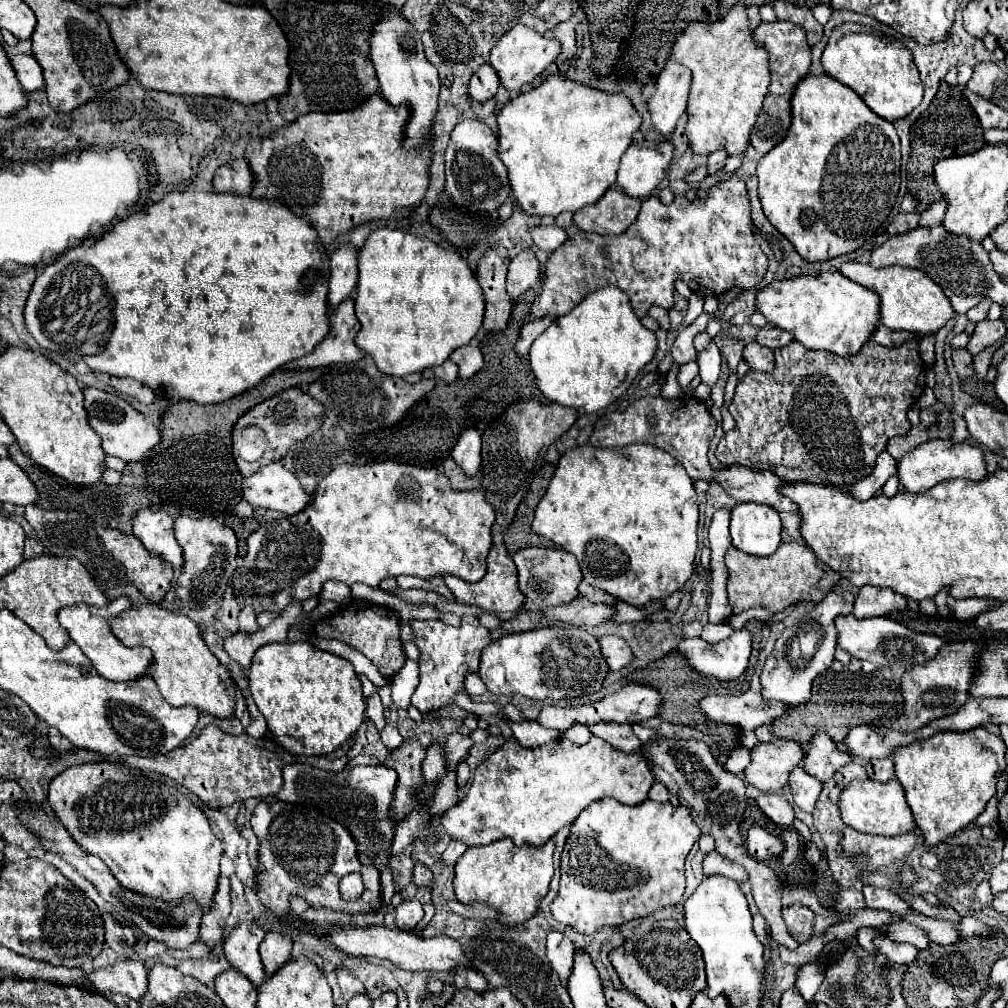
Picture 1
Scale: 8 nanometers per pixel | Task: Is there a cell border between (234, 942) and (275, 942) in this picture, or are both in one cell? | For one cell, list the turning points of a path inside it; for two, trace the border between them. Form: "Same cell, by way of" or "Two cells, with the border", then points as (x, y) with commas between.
Two cells, with the border (266, 932), (265, 938), (259, 947), (259, 953), (261, 954), (268, 977)

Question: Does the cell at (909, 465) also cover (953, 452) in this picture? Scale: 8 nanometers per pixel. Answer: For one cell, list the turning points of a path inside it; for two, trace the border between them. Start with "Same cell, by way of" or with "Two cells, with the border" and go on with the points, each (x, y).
Same cell, by way of (933, 460)

